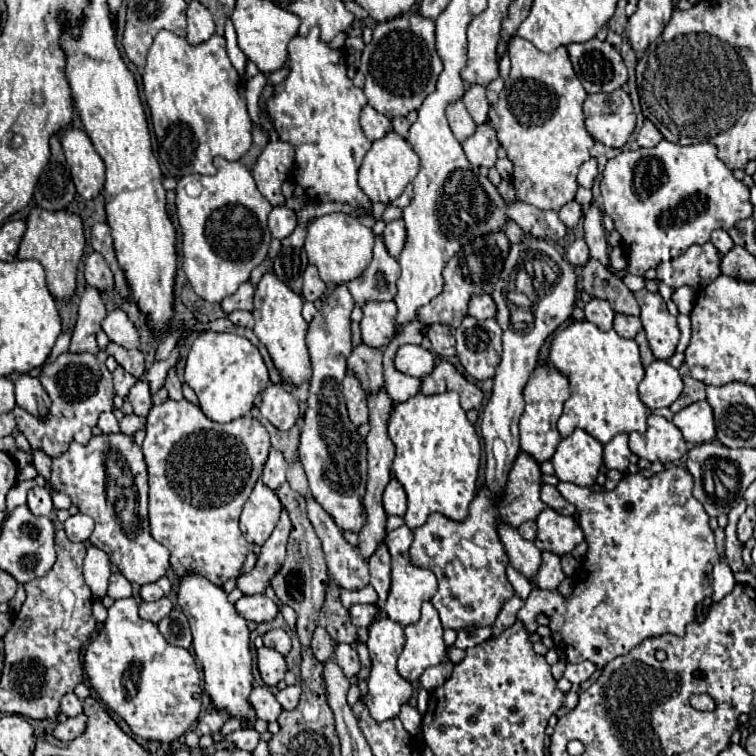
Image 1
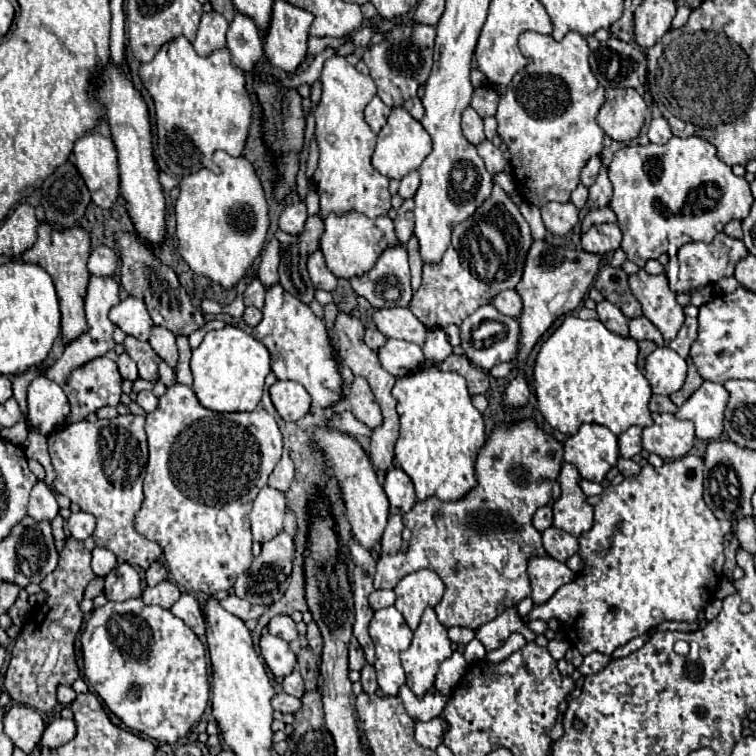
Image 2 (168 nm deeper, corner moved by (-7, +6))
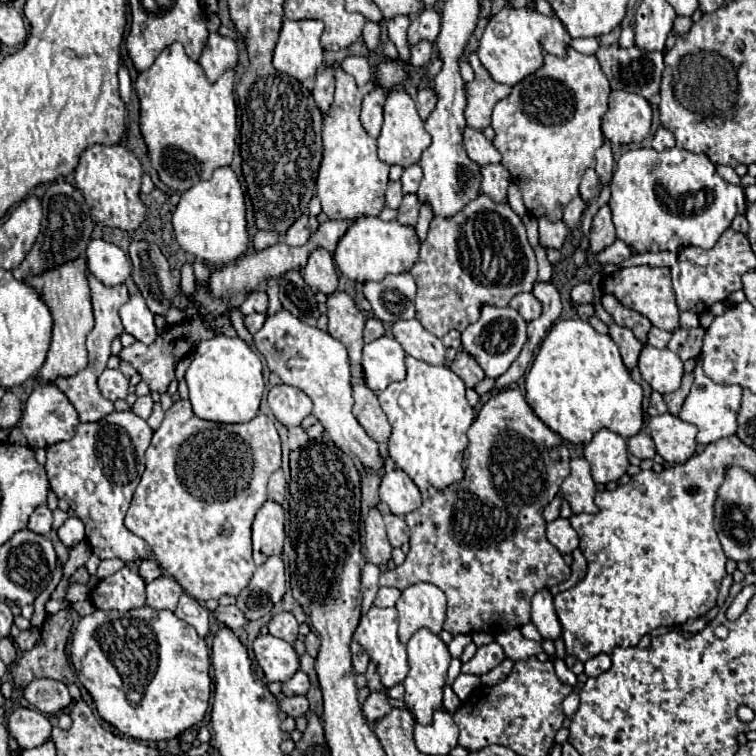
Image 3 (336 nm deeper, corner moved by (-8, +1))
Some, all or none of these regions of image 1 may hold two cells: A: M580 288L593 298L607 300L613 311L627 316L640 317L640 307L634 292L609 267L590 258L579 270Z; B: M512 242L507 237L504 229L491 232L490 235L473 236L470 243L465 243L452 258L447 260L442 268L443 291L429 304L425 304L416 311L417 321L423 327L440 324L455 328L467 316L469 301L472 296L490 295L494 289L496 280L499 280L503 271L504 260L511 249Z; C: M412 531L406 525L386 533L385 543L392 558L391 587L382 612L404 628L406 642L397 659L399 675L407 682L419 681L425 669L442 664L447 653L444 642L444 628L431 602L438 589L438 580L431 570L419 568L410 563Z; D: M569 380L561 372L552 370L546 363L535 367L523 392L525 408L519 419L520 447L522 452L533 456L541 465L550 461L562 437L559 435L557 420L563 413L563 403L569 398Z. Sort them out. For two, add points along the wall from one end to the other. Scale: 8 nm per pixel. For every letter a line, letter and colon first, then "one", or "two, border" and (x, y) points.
A: one
B: one
C: two, border (430, 601), (427, 600), (421, 605), (419, 618), (404, 629)
D: one

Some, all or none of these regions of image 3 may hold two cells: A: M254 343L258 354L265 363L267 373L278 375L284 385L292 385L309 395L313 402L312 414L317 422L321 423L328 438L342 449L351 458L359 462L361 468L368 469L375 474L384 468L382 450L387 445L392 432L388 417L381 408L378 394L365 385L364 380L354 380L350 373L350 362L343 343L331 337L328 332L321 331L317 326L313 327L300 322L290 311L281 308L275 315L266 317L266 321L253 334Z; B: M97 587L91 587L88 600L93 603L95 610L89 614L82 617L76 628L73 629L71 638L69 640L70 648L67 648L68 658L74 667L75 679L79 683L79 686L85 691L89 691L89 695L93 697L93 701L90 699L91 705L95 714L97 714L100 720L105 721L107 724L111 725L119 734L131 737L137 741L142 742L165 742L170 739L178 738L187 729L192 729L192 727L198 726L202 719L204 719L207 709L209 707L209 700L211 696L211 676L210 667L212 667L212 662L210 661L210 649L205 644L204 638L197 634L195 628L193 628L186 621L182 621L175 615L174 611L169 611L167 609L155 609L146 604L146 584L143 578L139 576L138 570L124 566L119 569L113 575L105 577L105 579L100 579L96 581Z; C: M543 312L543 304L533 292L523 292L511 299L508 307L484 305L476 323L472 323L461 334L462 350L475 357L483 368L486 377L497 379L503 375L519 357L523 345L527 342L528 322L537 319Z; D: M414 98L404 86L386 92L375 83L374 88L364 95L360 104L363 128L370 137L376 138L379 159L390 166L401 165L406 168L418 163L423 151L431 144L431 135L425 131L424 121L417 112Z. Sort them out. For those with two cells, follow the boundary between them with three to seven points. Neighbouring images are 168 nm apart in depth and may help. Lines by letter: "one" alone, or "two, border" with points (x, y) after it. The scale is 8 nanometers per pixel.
A: two, border (353, 379), (351, 381), (352, 414), (362, 428), (382, 445)
B: two, border (145, 604), (122, 612), (115, 609), (95, 609)
C: two, border (509, 306), (514, 308), (528, 321)
D: two, border (386, 92), (382, 107), (383, 120), (377, 138)

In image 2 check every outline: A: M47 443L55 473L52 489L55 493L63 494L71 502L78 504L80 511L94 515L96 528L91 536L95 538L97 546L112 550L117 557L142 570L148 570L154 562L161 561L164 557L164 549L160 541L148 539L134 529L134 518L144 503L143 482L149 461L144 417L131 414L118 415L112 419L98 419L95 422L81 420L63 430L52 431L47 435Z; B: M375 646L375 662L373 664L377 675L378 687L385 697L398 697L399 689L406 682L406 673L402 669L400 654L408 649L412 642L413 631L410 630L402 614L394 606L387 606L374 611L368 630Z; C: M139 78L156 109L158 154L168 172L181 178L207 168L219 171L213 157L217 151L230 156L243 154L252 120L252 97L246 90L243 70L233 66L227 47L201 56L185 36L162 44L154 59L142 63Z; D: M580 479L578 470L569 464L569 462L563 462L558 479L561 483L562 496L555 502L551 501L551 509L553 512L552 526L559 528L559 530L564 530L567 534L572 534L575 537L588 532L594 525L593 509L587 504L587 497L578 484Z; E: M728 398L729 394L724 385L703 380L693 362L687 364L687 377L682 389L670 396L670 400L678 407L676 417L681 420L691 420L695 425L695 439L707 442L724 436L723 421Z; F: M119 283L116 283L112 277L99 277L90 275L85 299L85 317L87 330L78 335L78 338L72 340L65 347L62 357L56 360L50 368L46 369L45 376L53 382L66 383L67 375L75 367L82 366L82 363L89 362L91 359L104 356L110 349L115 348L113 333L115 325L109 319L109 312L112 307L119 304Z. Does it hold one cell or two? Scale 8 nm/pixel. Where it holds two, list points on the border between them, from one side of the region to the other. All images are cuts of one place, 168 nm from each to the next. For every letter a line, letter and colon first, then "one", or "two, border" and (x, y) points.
A: one
B: one
C: one
D: one
E: two, border (705, 381), (692, 394), (679, 407)
F: one

